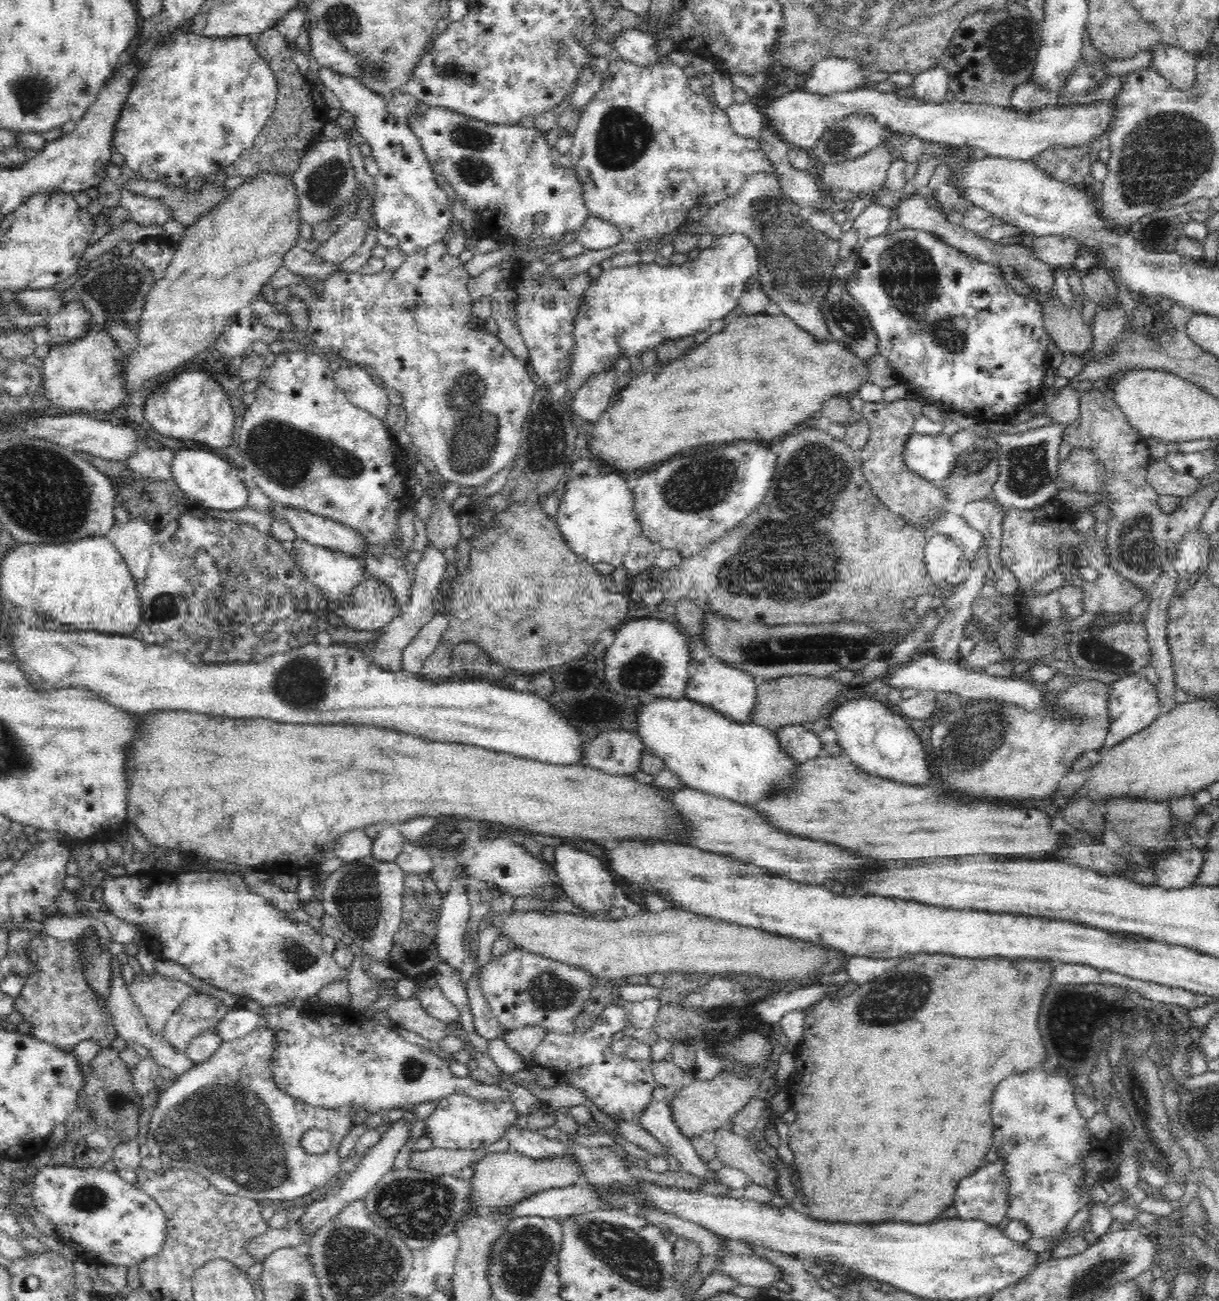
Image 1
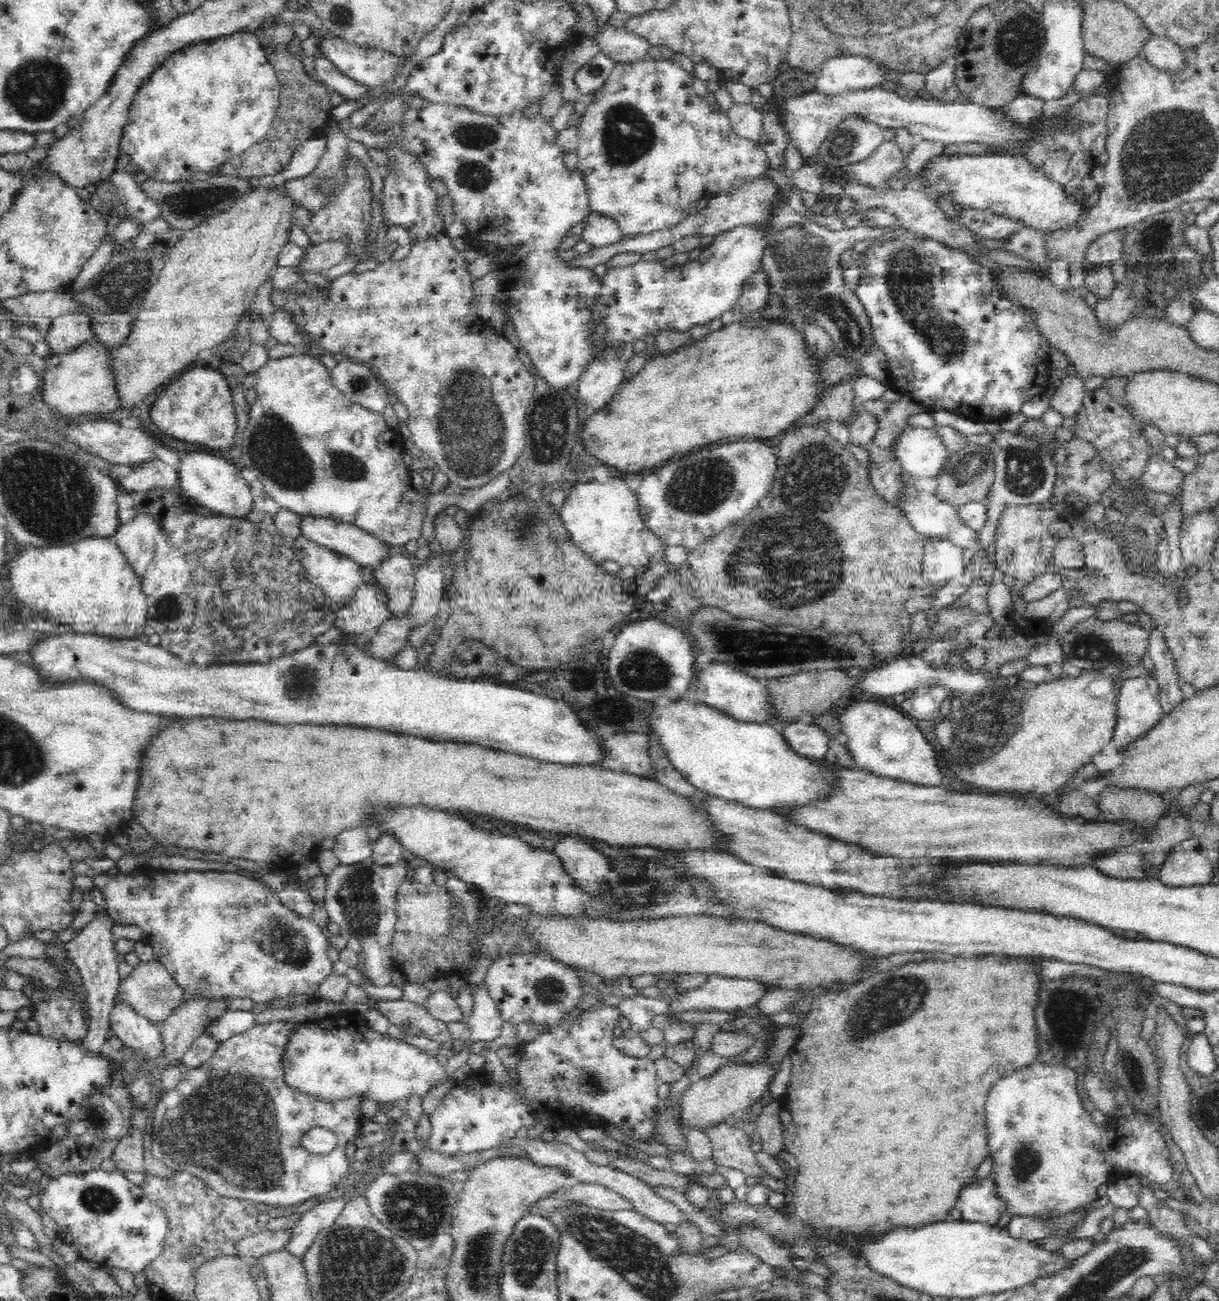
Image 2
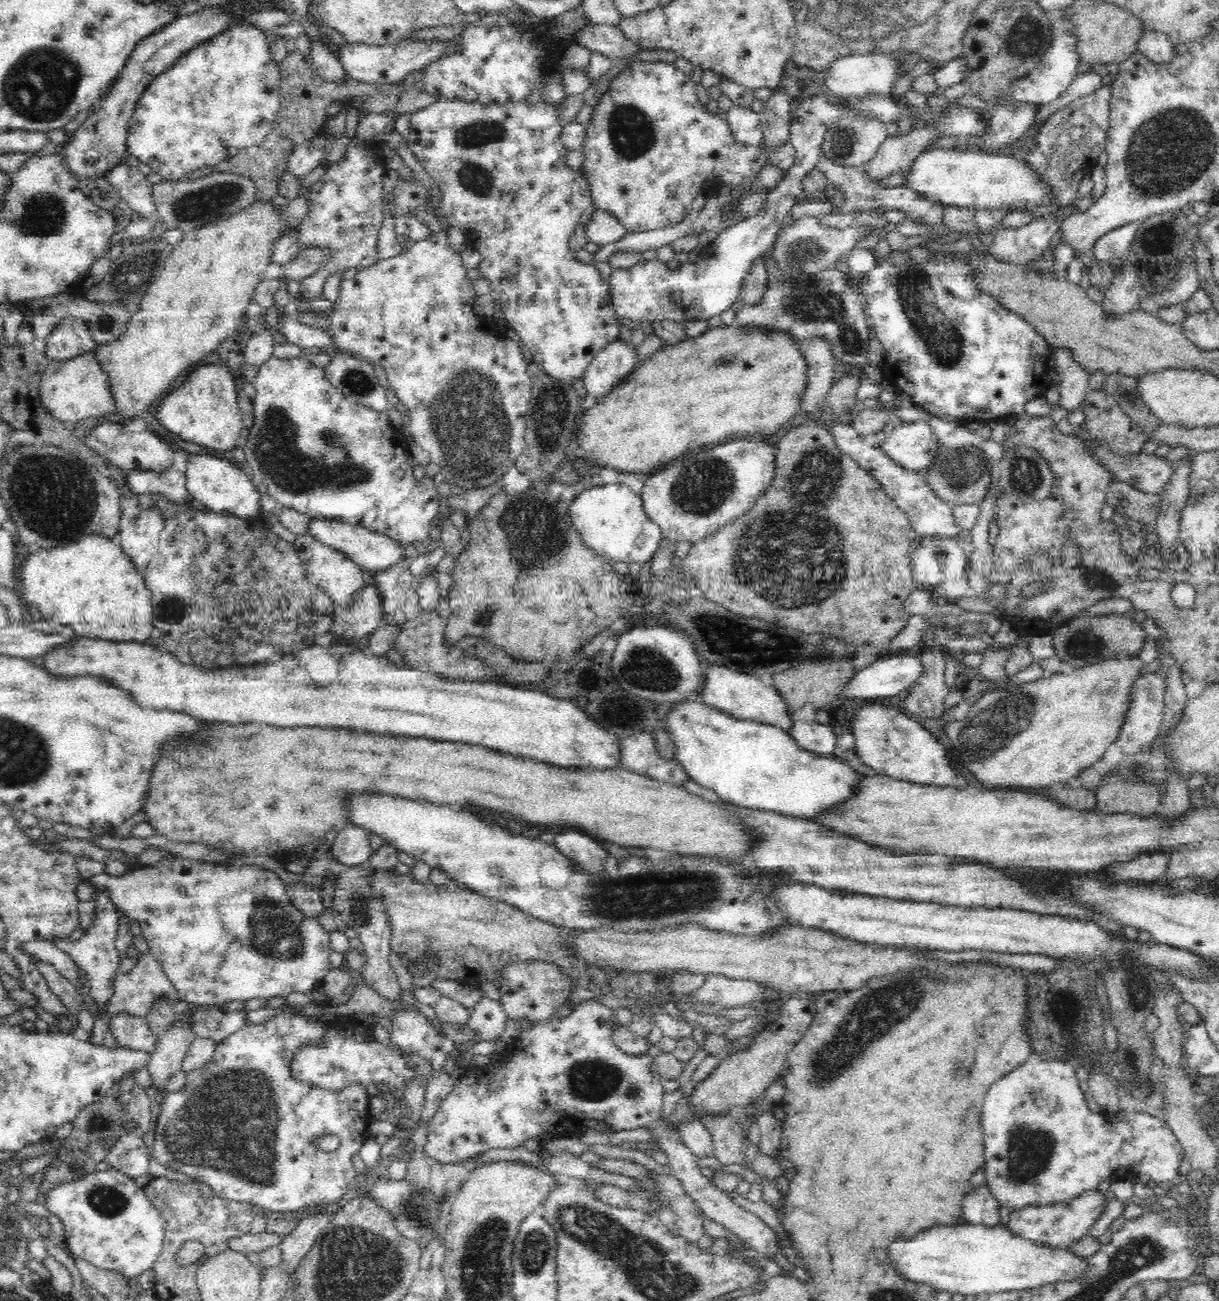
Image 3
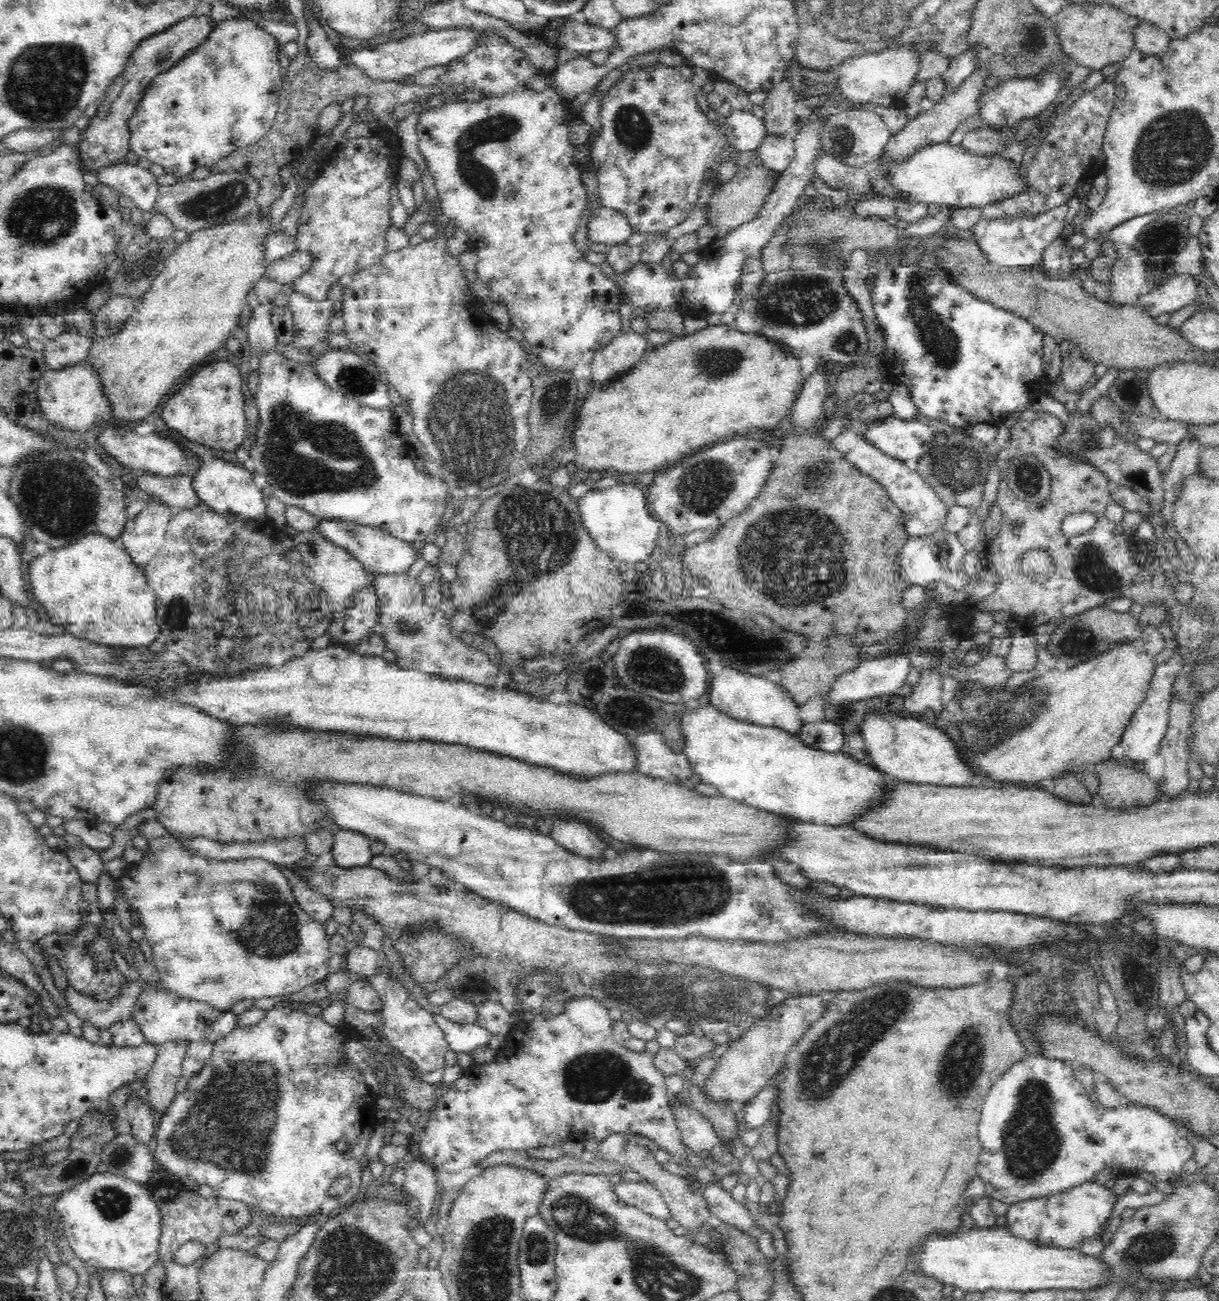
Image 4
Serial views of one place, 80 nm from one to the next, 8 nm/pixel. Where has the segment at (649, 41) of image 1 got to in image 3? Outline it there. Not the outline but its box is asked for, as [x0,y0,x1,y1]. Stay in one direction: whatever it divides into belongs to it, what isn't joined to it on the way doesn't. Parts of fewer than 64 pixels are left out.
[573,25,638,59]

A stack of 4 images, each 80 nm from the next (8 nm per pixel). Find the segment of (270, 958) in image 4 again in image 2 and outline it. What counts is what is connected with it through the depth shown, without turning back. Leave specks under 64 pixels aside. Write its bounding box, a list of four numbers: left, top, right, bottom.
[92,870,339,1003]

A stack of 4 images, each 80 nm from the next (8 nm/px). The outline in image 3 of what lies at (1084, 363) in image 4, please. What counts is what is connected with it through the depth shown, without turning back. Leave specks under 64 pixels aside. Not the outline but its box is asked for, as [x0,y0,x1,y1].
[1055,348,1092,412]

